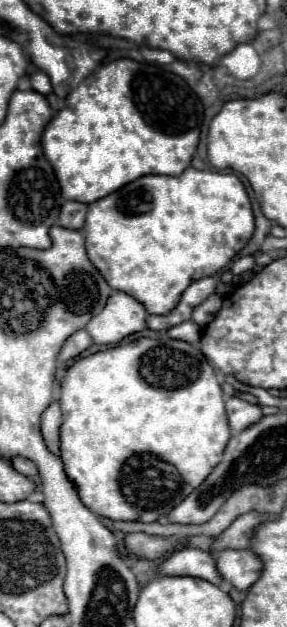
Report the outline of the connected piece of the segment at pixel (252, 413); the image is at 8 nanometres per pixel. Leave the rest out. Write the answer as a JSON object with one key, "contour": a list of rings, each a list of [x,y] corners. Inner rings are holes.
{"contour":[[[237,396],[227,398],[225,406],[227,406],[229,426],[231,426],[233,432],[243,432],[243,430],[247,430],[249,426],[257,424],[257,422],[263,418],[263,414],[261,414],[261,406],[257,406],[257,404],[249,404],[247,400],[237,398]]]}

